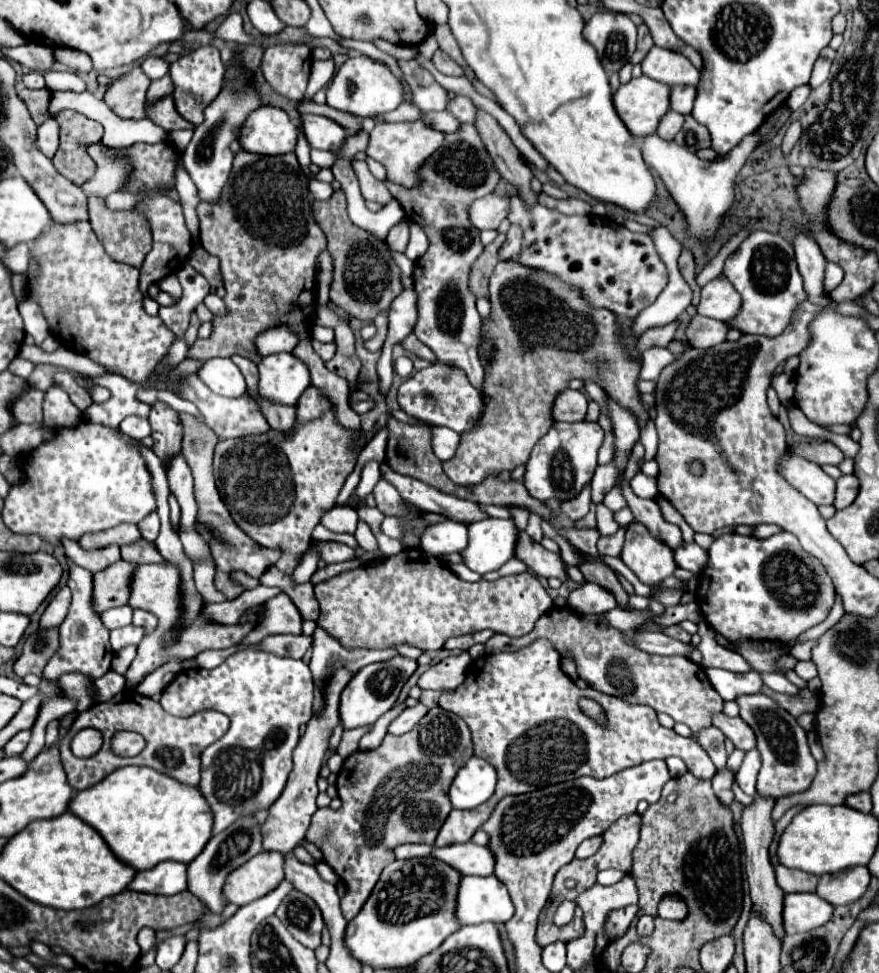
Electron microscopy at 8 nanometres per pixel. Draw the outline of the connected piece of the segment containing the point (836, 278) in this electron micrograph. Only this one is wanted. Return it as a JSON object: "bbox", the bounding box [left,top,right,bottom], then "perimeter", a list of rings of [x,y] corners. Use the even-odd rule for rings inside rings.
{"bbox":[823,262,843,294],"perimeter":[[[827,262],[825,266],[825,280],[823,280],[823,290],[827,290],[831,294],[831,290],[835,290],[835,286],[839,286],[839,282],[843,280],[841,268],[835,262]]]}

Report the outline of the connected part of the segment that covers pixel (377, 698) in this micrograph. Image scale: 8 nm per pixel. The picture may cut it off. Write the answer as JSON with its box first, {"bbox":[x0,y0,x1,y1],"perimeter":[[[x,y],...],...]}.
{"bbox":[339,656,417,728],"perimeter":[[[395,656],[387,662],[377,662],[377,664],[369,664],[363,666],[353,678],[351,682],[345,686],[343,694],[341,694],[341,706],[339,706],[339,714],[341,714],[341,722],[343,726],[349,728],[359,728],[359,726],[367,726],[367,724],[375,724],[375,720],[379,716],[383,716],[387,710],[393,708],[403,684],[409,680],[409,676],[417,670],[417,662],[405,656]]]}

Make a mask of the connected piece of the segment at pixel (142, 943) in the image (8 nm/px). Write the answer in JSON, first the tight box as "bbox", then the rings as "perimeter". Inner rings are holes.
{"bbox":[137,927,155,955],"perimeter":[[[147,927],[142,928],[137,935],[137,942],[141,948],[141,955],[144,955],[154,945],[155,931]]]}

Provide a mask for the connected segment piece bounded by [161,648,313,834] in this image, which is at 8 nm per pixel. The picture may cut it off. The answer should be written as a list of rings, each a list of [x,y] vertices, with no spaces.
[[[237,650],[231,654],[221,666],[213,670],[205,668],[187,668],[181,670],[161,694],[161,706],[165,712],[181,718],[187,718],[199,710],[217,710],[229,716],[231,728],[229,732],[203,750],[201,754],[201,782],[199,790],[207,798],[213,814],[213,834],[223,832],[231,822],[247,814],[255,814],[257,810],[267,810],[283,792],[287,776],[293,768],[291,754],[301,736],[301,724],[311,720],[311,704],[313,704],[313,678],[309,666],[303,660],[281,658],[277,654],[265,650]]]

